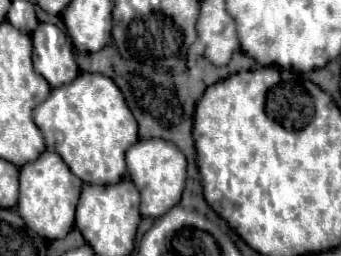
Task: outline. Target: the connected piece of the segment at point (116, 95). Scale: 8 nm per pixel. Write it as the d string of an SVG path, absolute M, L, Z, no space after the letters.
M81 72L73 82L67 82L65 86L53 88L49 98L35 106L33 120L37 128L43 132L45 144L49 150L57 150L65 164L73 170L77 178L89 184L115 184L125 176L125 150L137 142L137 122L131 114L131 110L125 106L125 98L121 90L117 90L117 84L103 76L103 74L87 74Z

